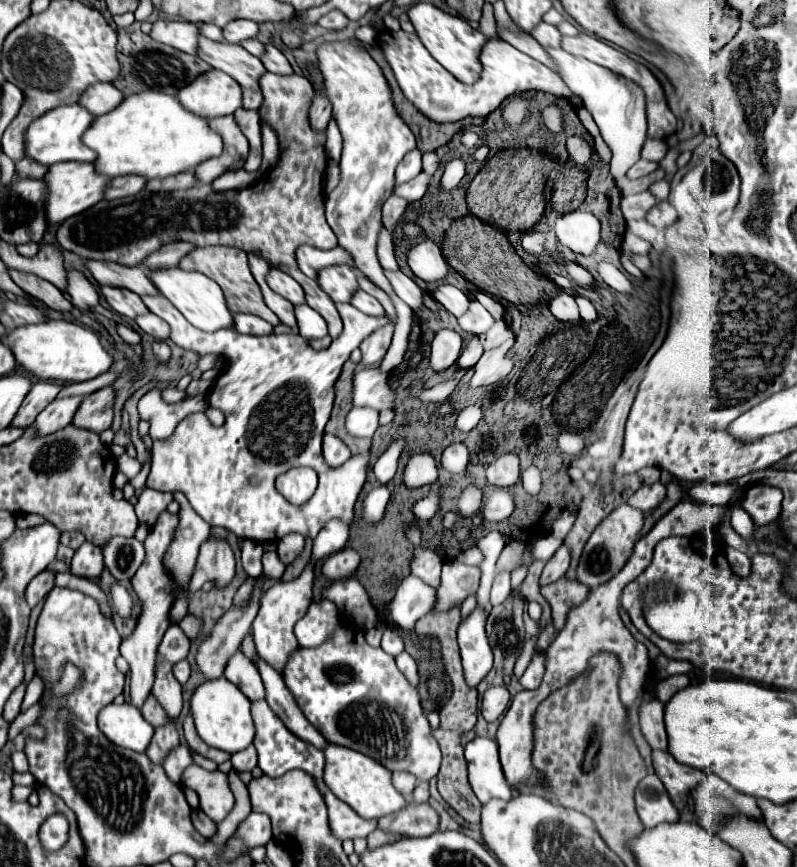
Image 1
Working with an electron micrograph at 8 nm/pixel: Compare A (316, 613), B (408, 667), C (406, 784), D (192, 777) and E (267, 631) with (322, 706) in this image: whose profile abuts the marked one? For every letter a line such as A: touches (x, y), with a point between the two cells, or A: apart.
A: touches (325, 638)
B: touches (403, 674)
C: touches (408, 772)
D: apart
E: touches (287, 658)

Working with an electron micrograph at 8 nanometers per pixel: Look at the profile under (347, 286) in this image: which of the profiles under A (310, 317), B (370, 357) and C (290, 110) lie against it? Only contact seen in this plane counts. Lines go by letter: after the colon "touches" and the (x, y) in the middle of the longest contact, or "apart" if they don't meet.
A: apart
B: apart
C: touches (324, 293)

